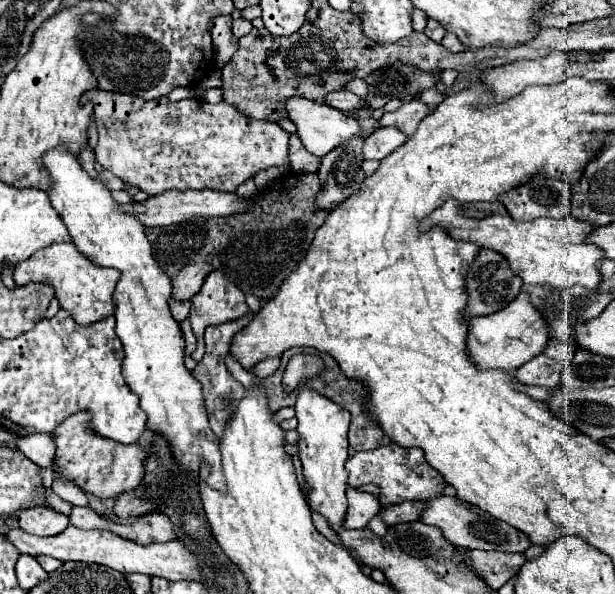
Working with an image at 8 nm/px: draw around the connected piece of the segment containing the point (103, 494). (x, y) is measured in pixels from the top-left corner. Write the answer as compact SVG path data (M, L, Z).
M76 413L66 417L52 433L56 443L56 455L54 465L60 469L60 477L66 481L72 481L76 487L80 487L84 493L90 493L98 499L114 499L126 491L132 491L142 481L144 469L142 463L146 459L144 449L134 445L122 445L116 441L108 441L94 431L88 429L90 413Z

